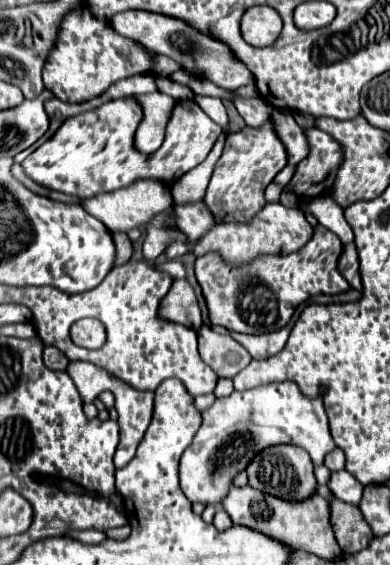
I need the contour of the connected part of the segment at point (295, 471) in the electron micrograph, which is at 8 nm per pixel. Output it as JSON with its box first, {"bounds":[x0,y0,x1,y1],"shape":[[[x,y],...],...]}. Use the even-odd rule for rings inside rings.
{"bounds":[245,444,317,500],"shape":[[[275,444],[273,448],[265,448],[265,452],[259,452],[257,458],[249,462],[249,468],[245,468],[245,472],[249,476],[251,488],[257,488],[261,492],[267,492],[279,498],[303,500],[315,492],[315,484],[317,484],[309,454],[305,452],[305,448],[295,444]]]}

